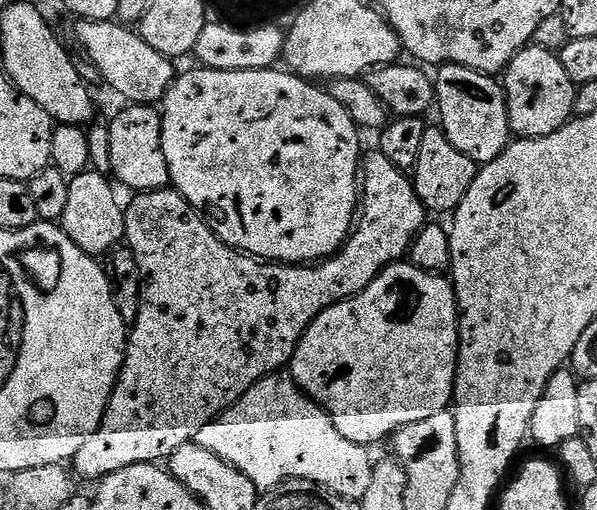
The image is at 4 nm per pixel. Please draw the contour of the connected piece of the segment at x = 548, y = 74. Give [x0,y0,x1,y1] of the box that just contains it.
[502,44,577,139]

